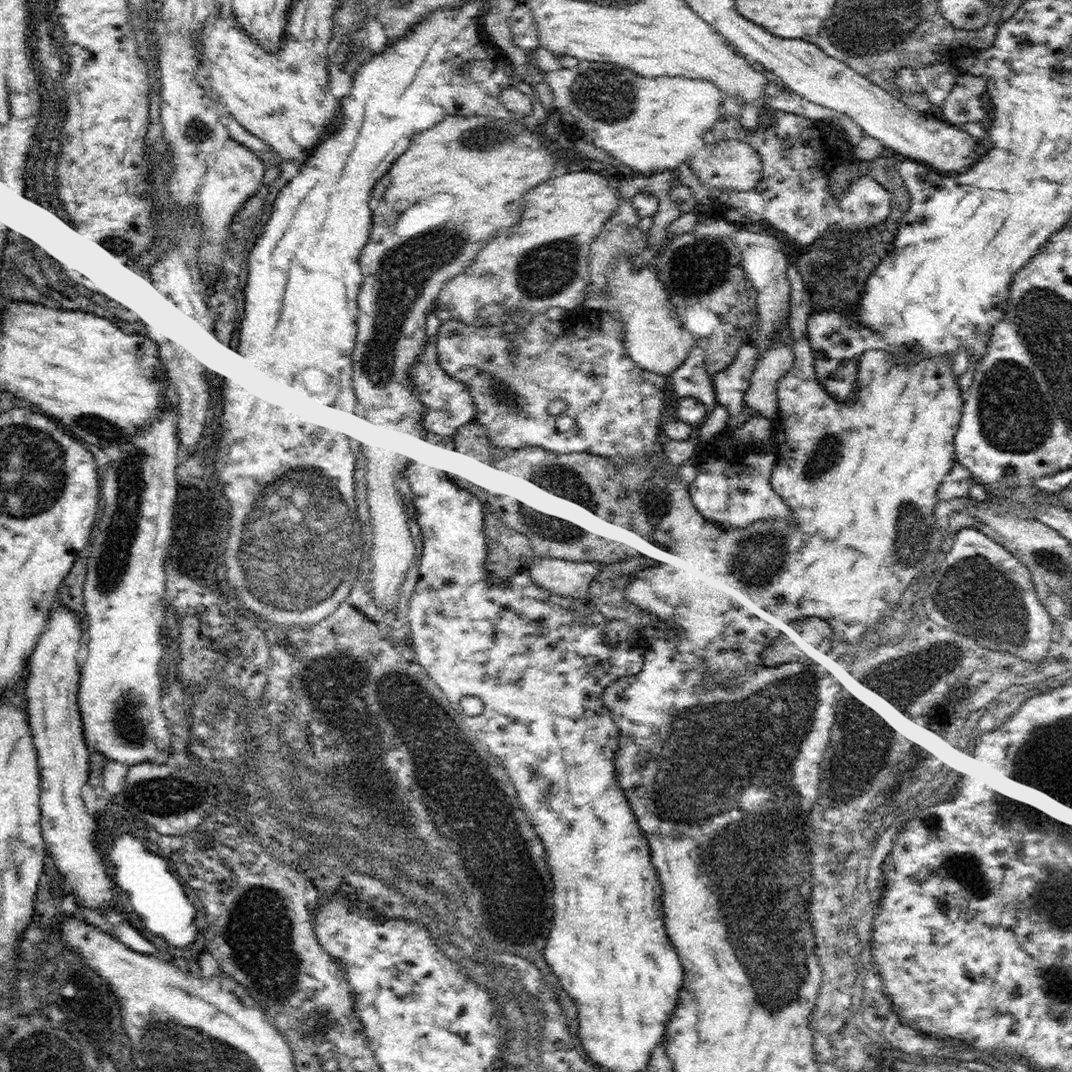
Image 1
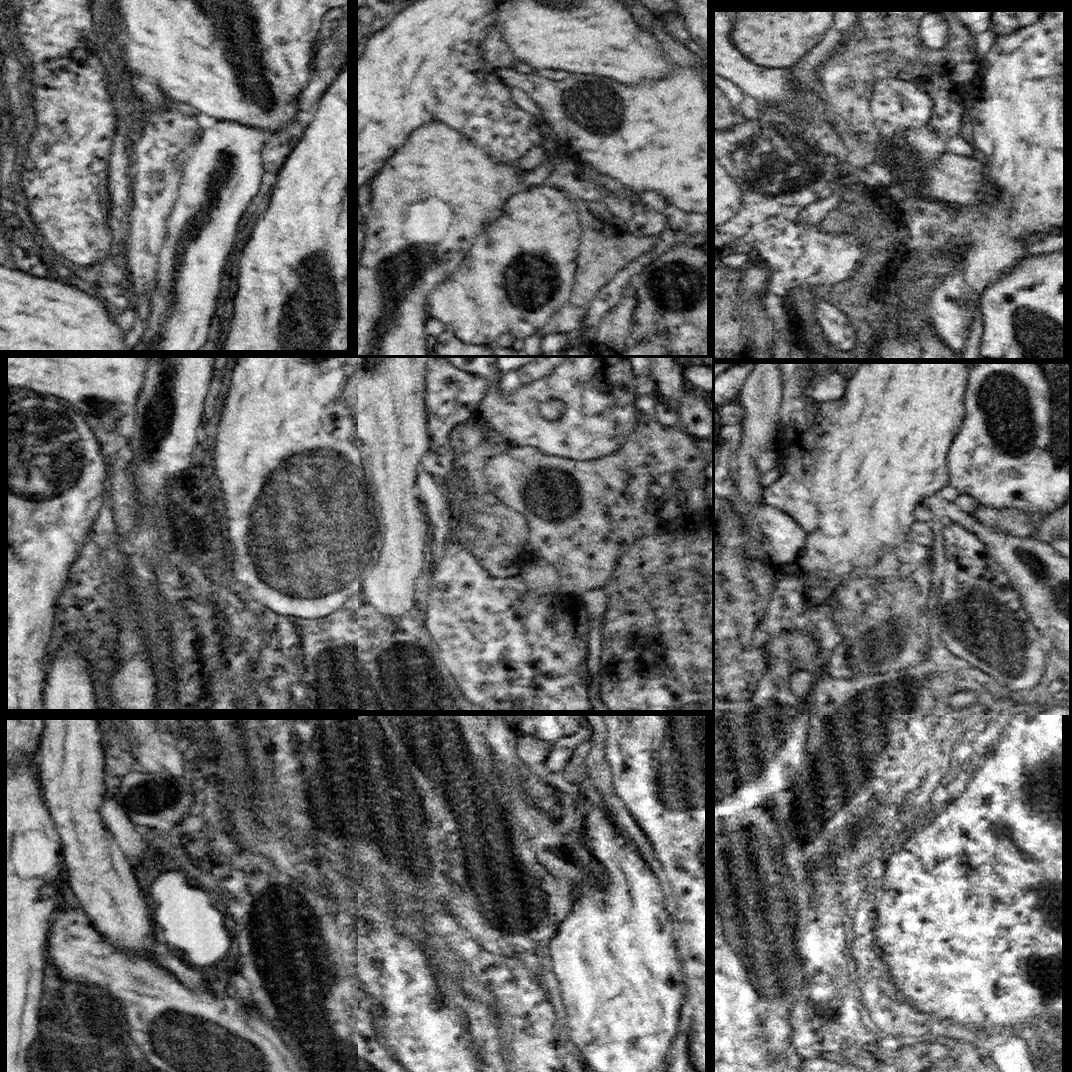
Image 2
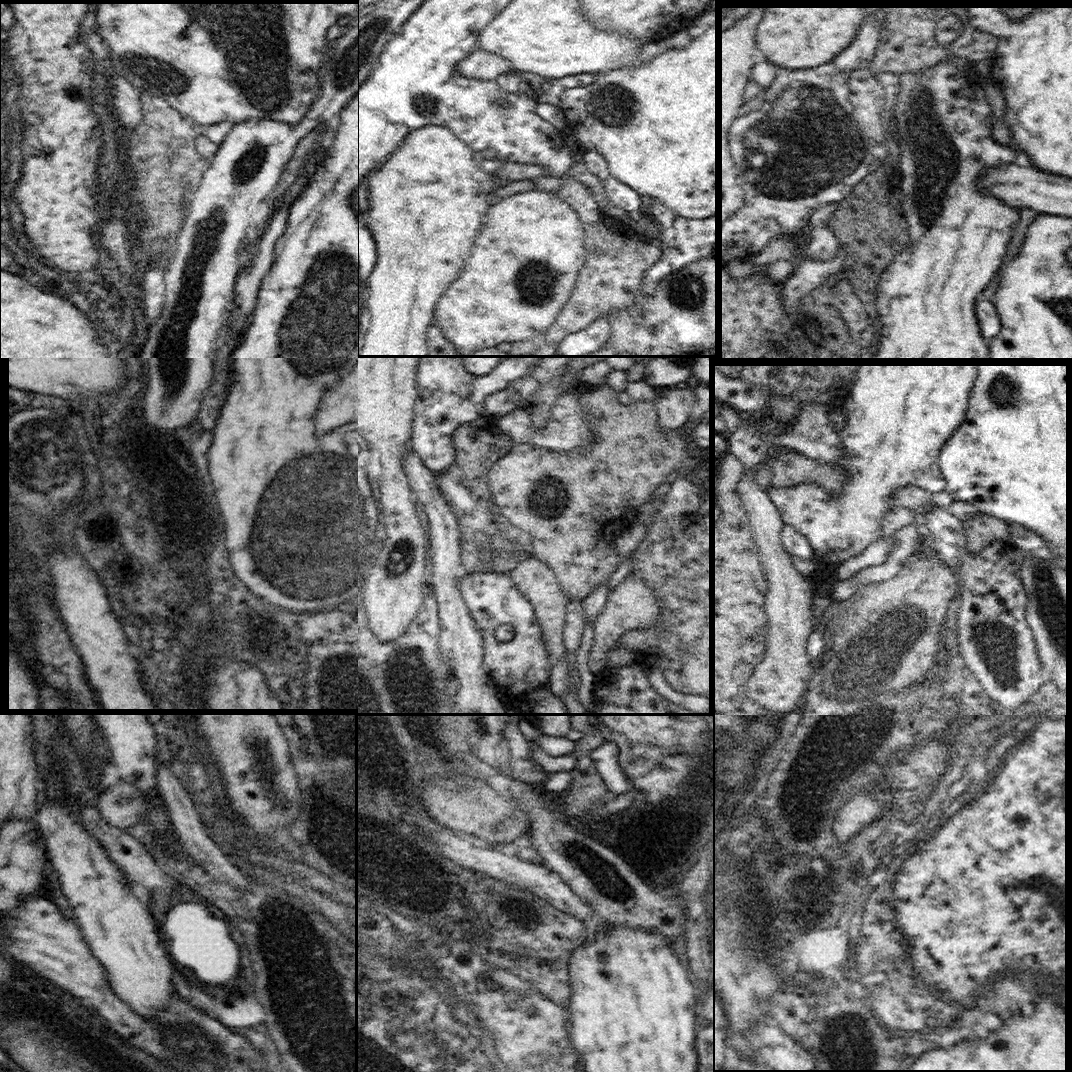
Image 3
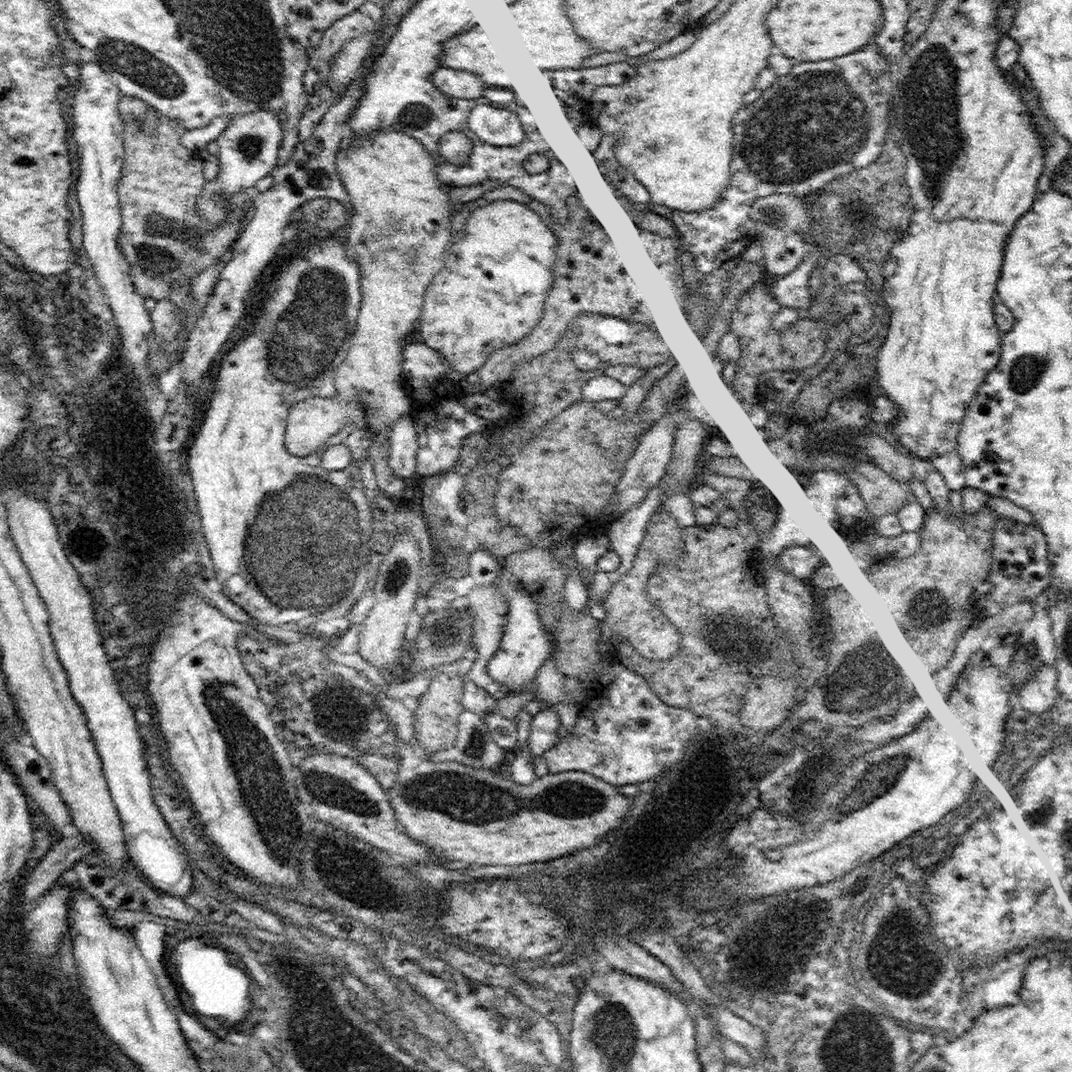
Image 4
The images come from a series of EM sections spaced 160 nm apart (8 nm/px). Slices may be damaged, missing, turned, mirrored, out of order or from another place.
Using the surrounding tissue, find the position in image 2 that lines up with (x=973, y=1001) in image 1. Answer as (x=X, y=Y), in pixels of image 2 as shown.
(x=965, y=998)

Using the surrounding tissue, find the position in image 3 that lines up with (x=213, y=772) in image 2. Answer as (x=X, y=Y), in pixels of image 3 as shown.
(x=203, y=766)

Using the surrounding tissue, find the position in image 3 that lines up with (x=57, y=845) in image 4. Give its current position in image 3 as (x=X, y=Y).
(x=70, y=834)

